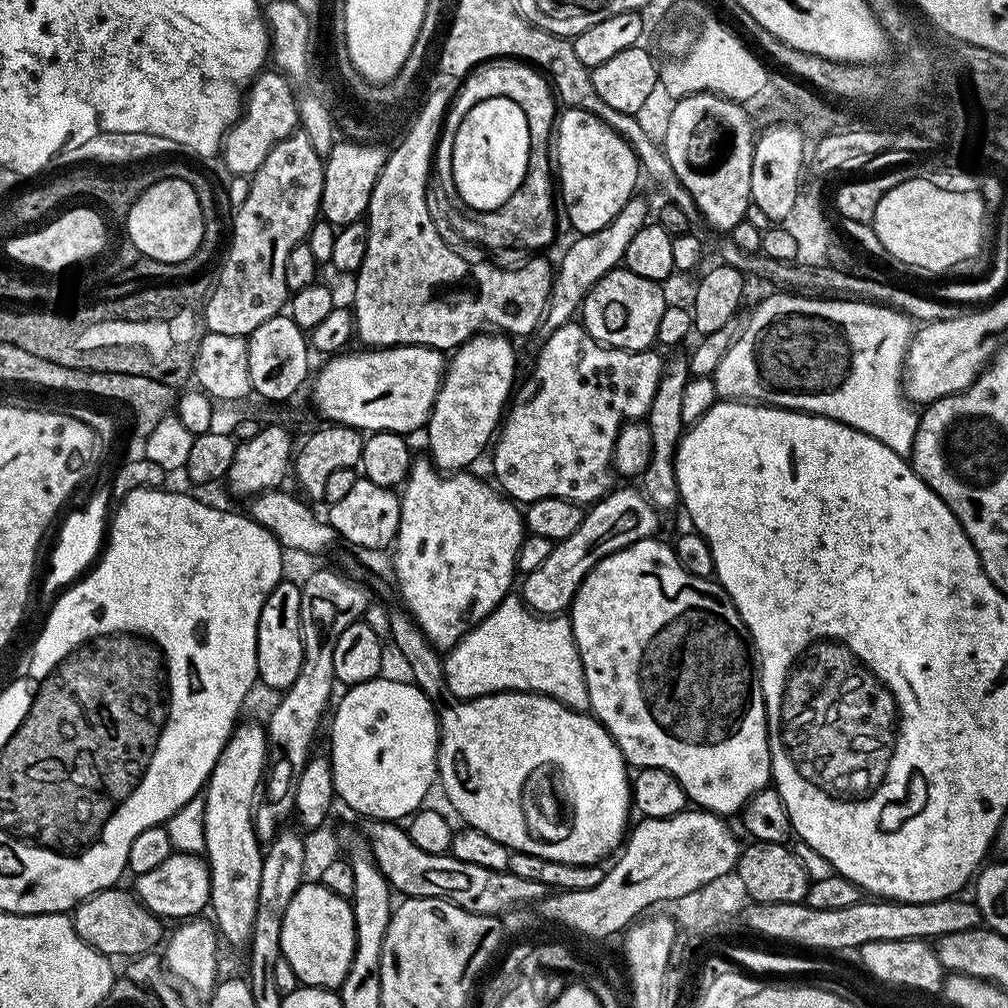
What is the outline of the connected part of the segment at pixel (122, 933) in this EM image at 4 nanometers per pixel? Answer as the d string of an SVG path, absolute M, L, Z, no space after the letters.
M113 886L95 892L90 898L76 905L71 917L78 939L109 958L142 956L153 951L157 947L155 944L159 945L162 940L161 917L155 916L129 889L127 892L124 886Z

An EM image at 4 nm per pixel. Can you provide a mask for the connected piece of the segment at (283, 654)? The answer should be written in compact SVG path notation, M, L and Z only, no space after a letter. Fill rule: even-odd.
M288 578L281 579L280 583L274 586L262 606L256 635L256 674L258 680L266 686L286 689L294 682L294 678L298 678L298 670L302 670L304 651L300 633L301 606L300 584L291 584Z

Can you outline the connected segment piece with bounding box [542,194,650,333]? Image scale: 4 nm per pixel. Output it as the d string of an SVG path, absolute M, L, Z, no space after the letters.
M640 194L633 195L632 199L626 202L626 206L622 206L622 210L618 210L618 214L614 214L614 218L607 224L606 226L602 226L602 230L594 230L593 232L586 232L575 237L576 241L573 242L572 245L569 246L568 249L564 252L564 257L561 258L560 264L558 260L558 267L555 269L554 272L554 279L552 282L552 293L550 294L550 298L548 299L548 308L544 311L544 319L542 321L542 328L545 333L553 332L554 330L558 330L558 326L562 326L563 324L569 323L573 319L572 316L575 314L577 315L578 309L583 305L584 299L586 298L586 294L595 284L600 281L600 279L605 276L608 272L613 272L614 269L621 267L622 261L624 259L624 255L626 254L626 246L630 246L630 241L634 239L634 234L638 234L638 230L642 230L645 224L649 223L650 216L648 216L648 204L646 201L640 197Z

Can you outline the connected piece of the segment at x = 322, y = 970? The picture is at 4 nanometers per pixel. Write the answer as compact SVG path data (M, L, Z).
M301 884L294 898L290 898L290 906L286 906L280 943L280 955L294 966L297 981L309 988L339 989L350 970L355 946L355 916L351 903L325 884Z

